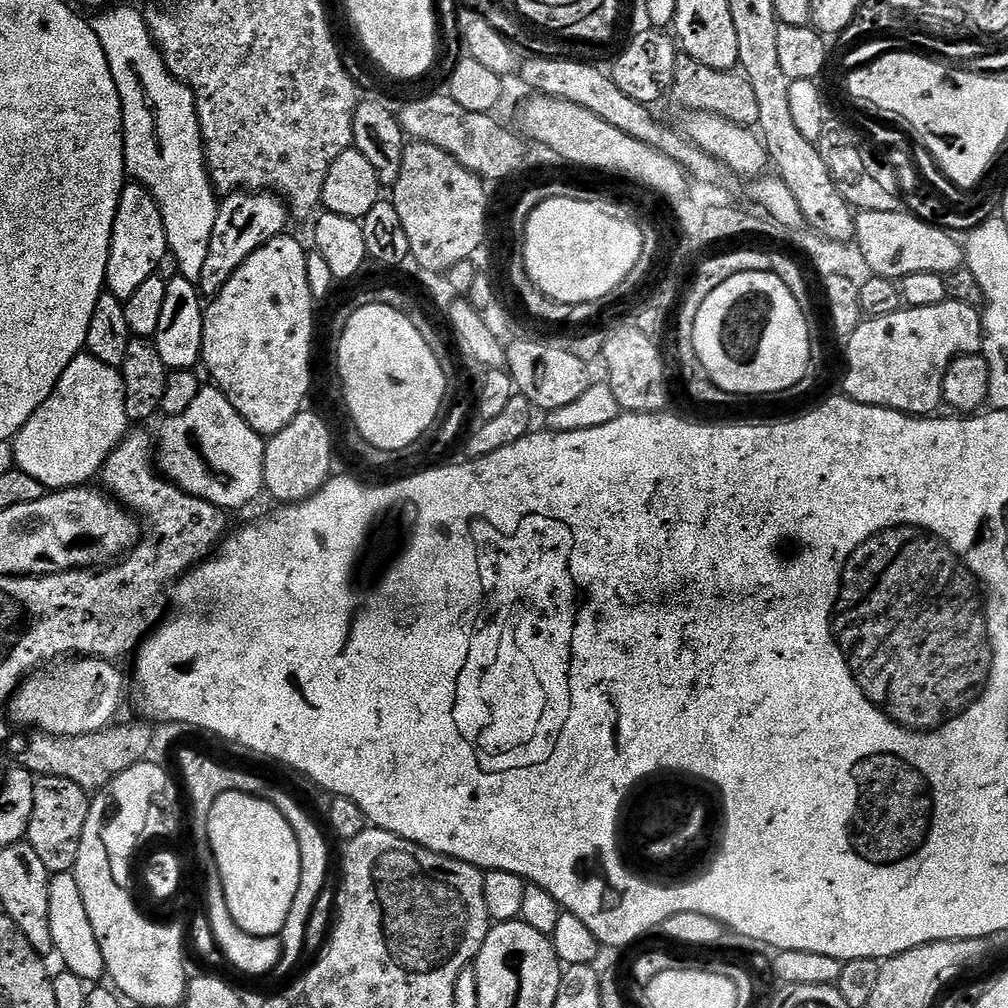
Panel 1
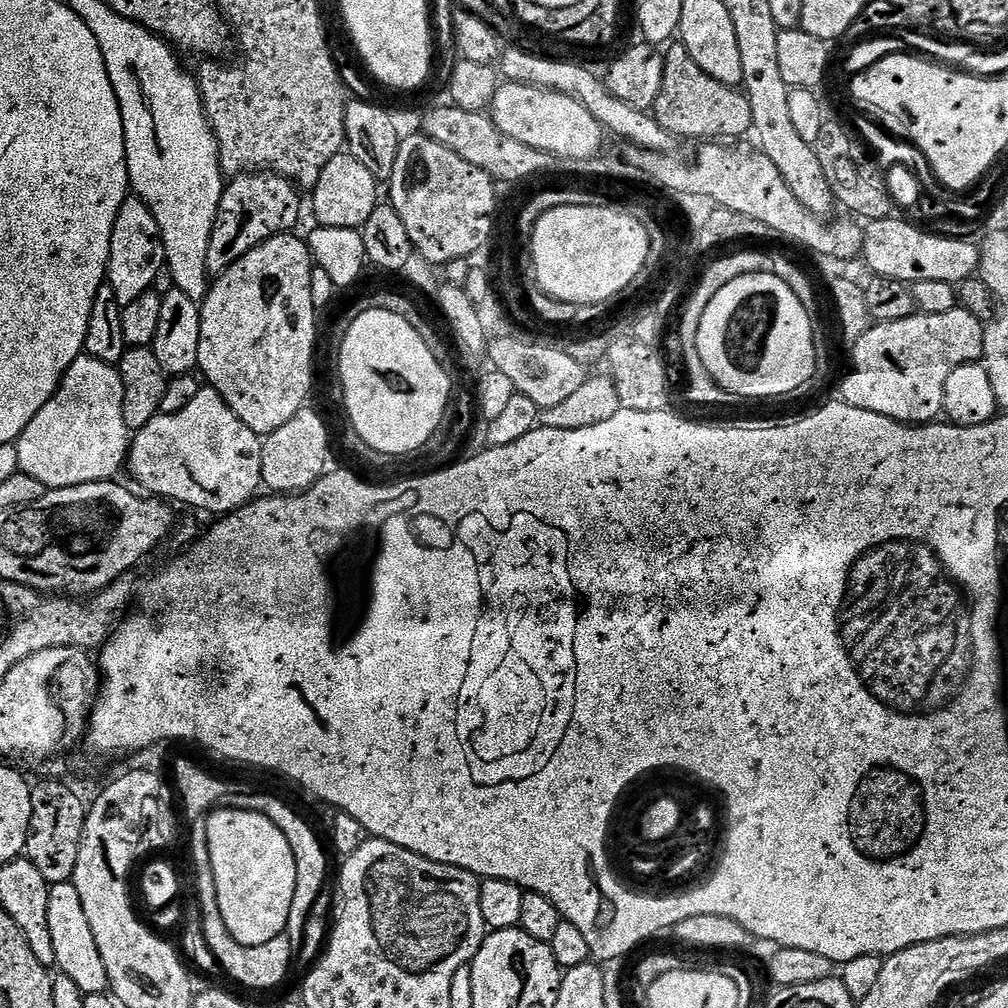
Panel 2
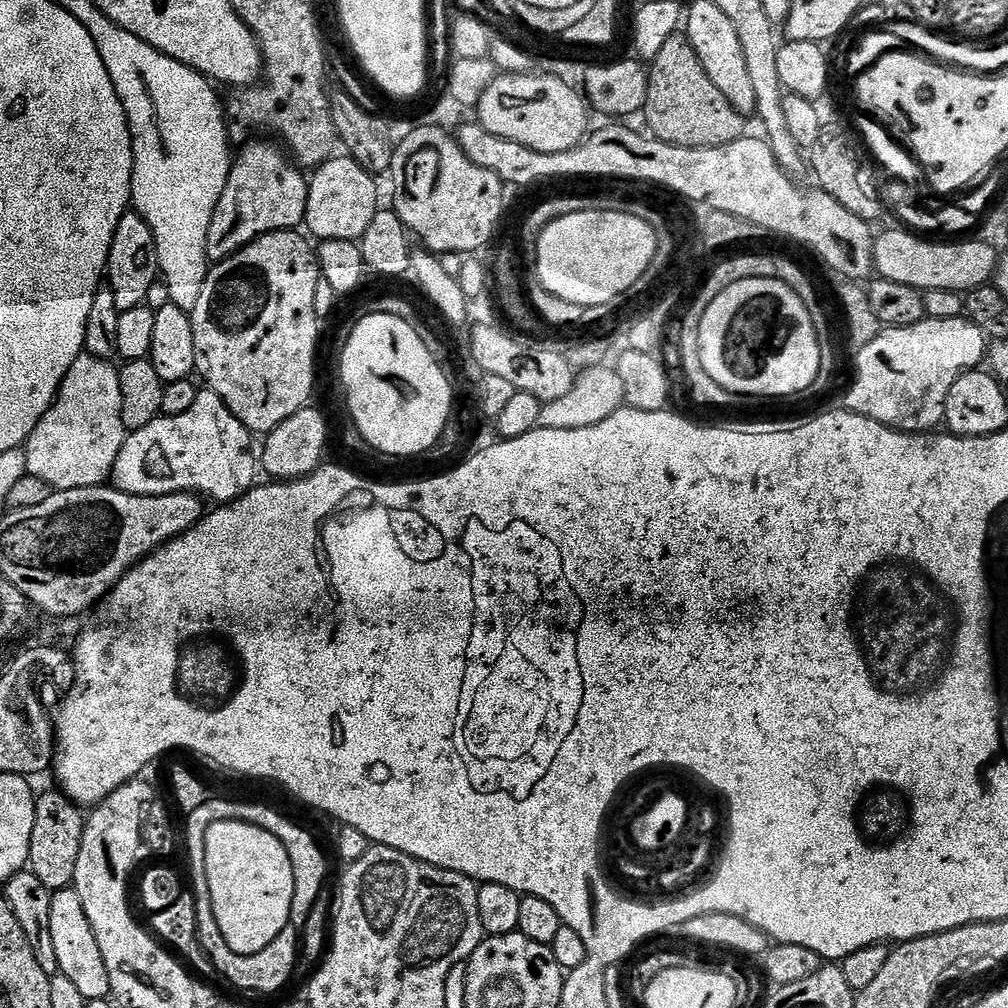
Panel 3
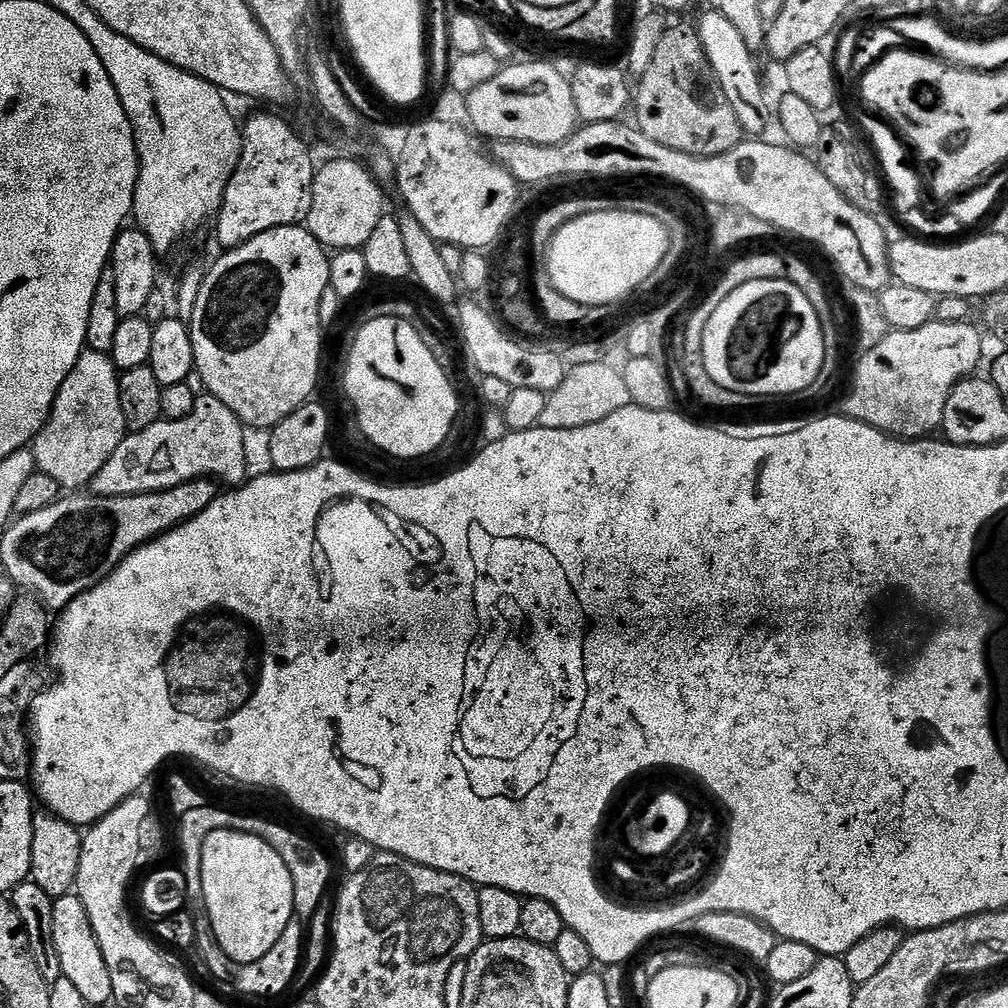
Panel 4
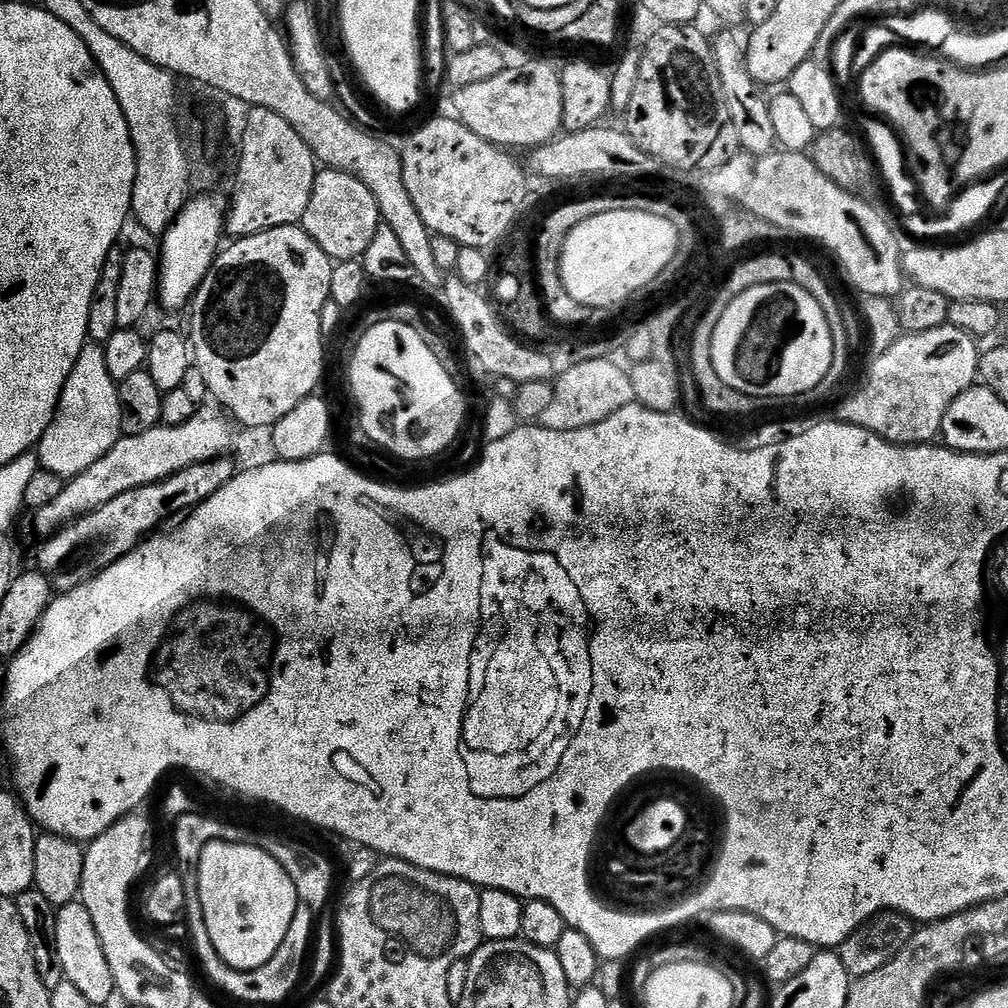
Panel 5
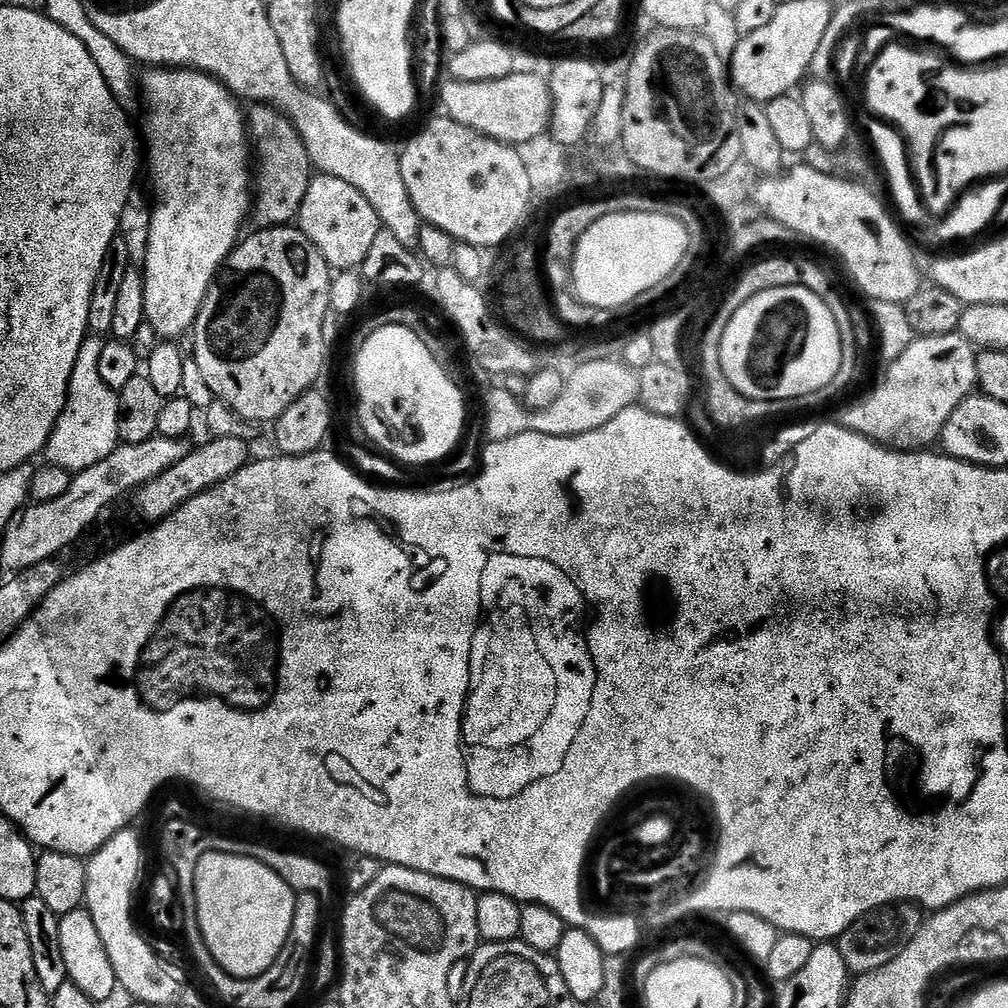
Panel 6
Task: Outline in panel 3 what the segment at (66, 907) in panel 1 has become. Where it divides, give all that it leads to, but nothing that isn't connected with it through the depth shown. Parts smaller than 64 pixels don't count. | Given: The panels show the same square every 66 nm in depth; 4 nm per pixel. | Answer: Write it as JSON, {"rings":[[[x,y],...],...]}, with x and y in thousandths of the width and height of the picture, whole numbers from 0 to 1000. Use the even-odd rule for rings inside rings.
{"rings":[[[74,880],[53,884],[50,895],[50,927],[54,930],[54,943],[58,945],[59,967],[69,970],[69,974],[73,974],[74,980],[85,993],[108,991],[111,988],[109,966],[105,966],[105,954],[101,954],[97,931],[93,931],[89,911],[85,911],[81,891],[77,891]]]}

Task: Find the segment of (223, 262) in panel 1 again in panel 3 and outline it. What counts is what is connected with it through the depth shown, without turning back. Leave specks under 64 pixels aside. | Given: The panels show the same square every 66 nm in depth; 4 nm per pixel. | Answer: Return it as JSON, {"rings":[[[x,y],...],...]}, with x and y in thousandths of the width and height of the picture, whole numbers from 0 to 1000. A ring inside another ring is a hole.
{"rings":[[[254,137],[245,140],[245,143],[235,155],[231,158],[230,167],[228,175],[225,178],[224,186],[220,188],[220,195],[216,198],[216,204],[213,205],[212,214],[208,220],[208,229],[205,232],[205,254],[209,261],[218,261],[224,255],[231,254],[236,248],[243,246],[248,240],[255,237],[257,234],[262,234],[264,231],[278,230],[278,229],[289,229],[299,225],[302,222],[302,216],[304,212],[304,200],[307,199],[307,188],[306,180],[307,178],[303,172],[289,159],[289,156],[282,150],[282,152],[276,147],[278,146],[275,142],[271,140],[262,141],[260,137]]]}

